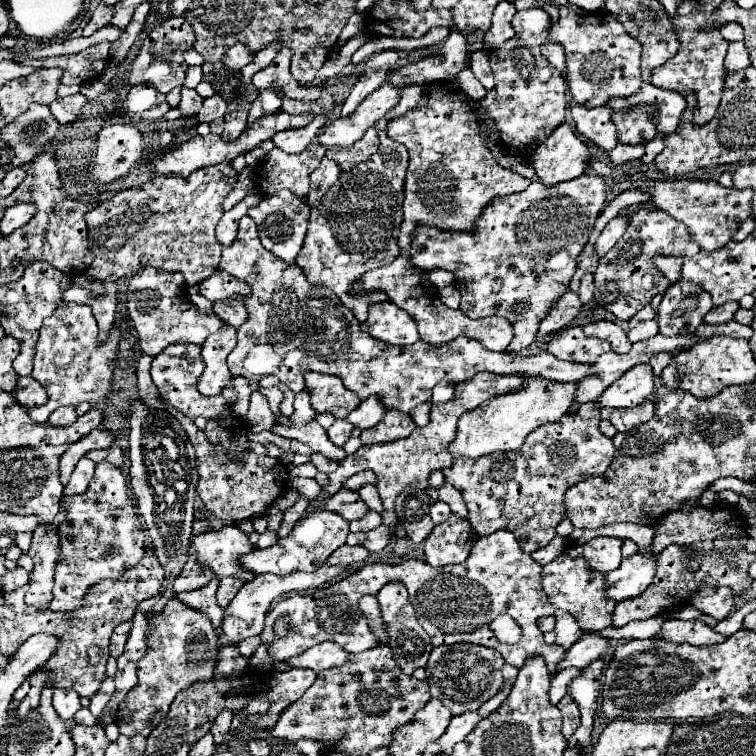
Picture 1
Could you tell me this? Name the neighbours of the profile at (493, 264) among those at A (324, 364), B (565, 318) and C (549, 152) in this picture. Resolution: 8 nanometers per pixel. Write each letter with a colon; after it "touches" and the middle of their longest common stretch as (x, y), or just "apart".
A: touches (512, 353)
B: touches (549, 313)
C: touches (561, 181)

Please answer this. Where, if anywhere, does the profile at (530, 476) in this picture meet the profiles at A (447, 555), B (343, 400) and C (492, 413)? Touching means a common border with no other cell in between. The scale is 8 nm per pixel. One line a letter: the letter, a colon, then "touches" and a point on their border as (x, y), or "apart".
A: touches (473, 529)
B: apart
C: touches (519, 447)

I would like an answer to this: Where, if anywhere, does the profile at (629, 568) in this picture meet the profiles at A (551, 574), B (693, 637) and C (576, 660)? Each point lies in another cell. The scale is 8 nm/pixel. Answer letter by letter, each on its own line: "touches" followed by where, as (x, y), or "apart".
A: touches (605, 591)
B: apart
C: apart

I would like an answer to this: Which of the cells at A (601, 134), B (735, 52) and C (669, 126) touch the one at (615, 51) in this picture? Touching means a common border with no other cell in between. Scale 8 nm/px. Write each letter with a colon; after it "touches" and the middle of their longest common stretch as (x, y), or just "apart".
A: touches (587, 106)
B: apart
C: touches (624, 96)

